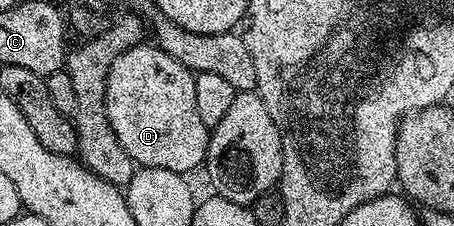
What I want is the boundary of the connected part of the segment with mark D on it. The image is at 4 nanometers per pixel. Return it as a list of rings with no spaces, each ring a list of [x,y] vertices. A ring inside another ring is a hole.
[[[141,42],[130,50],[118,54],[118,58],[114,58],[110,66],[104,94],[104,105],[110,118],[110,126],[133,165],[191,174],[190,172],[199,164],[201,167],[205,163],[210,135],[210,129],[198,115],[198,105],[194,98],[196,77],[190,69],[182,66],[182,62],[170,58],[170,54],[147,43]]]

